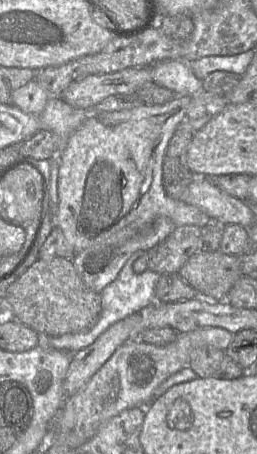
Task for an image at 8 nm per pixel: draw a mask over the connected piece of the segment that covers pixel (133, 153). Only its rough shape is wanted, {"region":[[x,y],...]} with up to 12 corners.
{"region":[[190,96],[90,114],[60,151],[75,254],[120,221],[202,227],[163,186]]}

